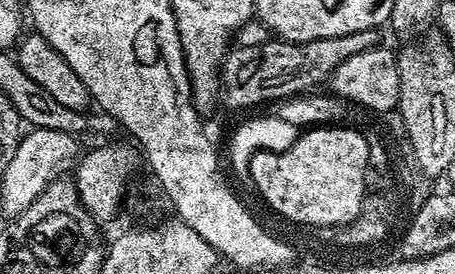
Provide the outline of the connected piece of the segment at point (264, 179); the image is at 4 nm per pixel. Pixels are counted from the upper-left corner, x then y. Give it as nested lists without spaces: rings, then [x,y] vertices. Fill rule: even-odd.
[[[312,126],[307,130],[301,131],[297,135],[296,141],[282,152],[259,151],[253,154],[252,161],[249,163],[249,174],[252,176],[252,183],[255,190],[260,191],[260,196],[277,212],[280,216],[285,216],[288,220],[293,220],[296,226],[302,226],[307,221],[320,221],[320,223],[335,223],[339,220],[348,220],[360,202],[360,180],[361,169],[368,158],[367,138],[363,131],[355,132],[352,128],[332,128],[333,126]]]

